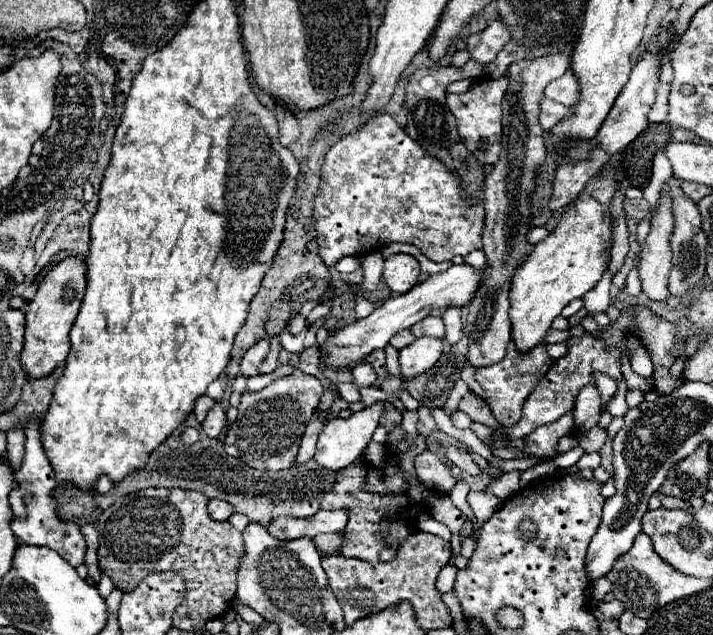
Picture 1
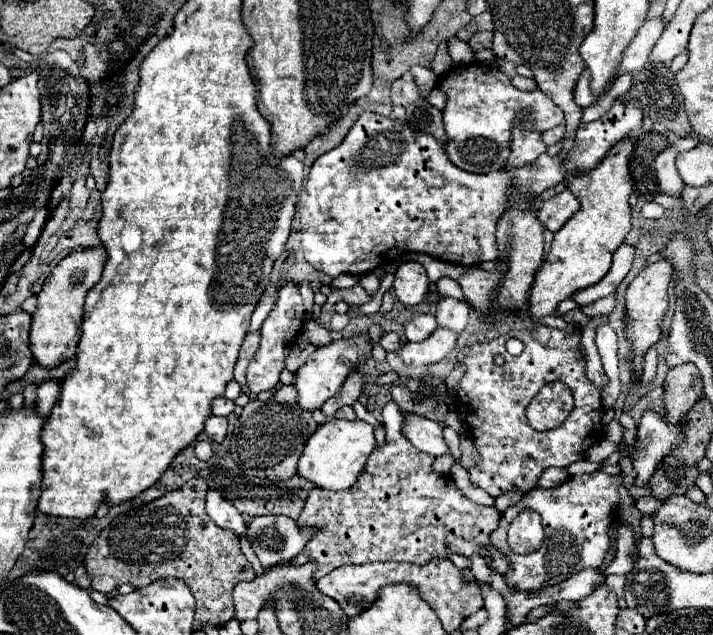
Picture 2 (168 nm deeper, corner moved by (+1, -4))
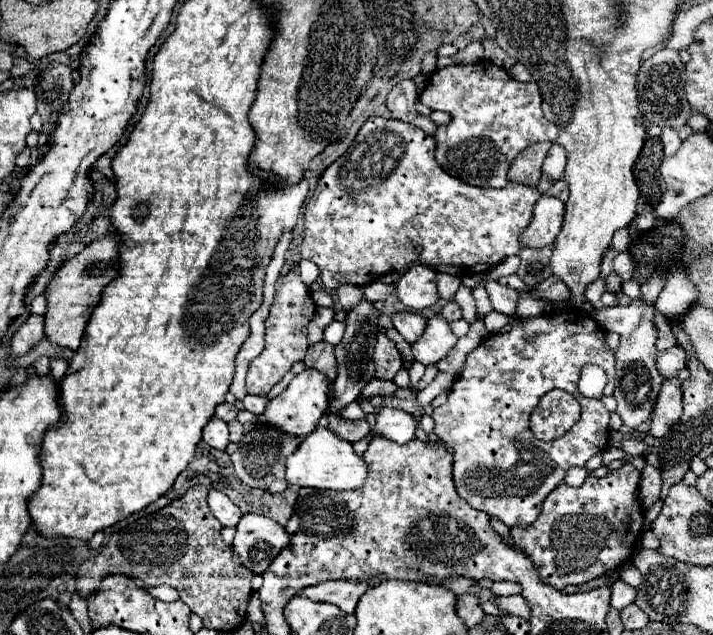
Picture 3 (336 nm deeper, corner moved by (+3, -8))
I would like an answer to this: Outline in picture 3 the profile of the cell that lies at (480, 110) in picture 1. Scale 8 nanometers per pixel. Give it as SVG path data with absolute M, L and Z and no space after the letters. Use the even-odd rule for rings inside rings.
M478 61L472 65L450 65L434 71L420 95L420 103L450 115L450 123L440 125L434 135L436 161L448 175L474 187L502 189L508 183L506 173L512 161L518 157L518 153L522 153L528 145L534 145L540 141L554 143L558 139L558 127L554 123L548 123L546 117L542 115L542 109L540 109L542 97L540 97L538 85L534 81L530 83L514 81L508 75L508 71L504 71L492 61Z

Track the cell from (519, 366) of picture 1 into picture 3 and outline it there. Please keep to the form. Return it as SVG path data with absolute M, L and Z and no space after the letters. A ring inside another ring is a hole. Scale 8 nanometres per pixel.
M552 311L538 317L526 317L512 327L506 335L490 335L484 339L466 359L466 365L458 379L454 381L448 403L436 407L432 413L434 433L438 439L454 449L454 487L456 493L468 501L474 509L484 511L486 515L500 519L508 527L528 527L536 521L542 501L554 491L566 471L574 465L584 467L584 463L600 453L608 445L608 421L610 411L604 407L602 399L588 399L578 391L580 369L586 363L594 363L604 367L608 375L608 383L604 387L604 395L612 395L614 391L614 351L606 349L606 331L602 325L594 321L586 311ZM552 389L564 389L572 393L582 405L582 417L578 423L566 431L556 441L538 441L530 431L530 415L542 395Z

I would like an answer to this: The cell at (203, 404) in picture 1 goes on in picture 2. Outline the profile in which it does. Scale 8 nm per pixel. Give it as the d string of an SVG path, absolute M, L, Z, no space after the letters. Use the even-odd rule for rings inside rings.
M224 397L212 401L212 415L222 415L222 417L226 417L226 415L230 415L232 411L234 411L234 401L228 401L228 399L224 399Z

